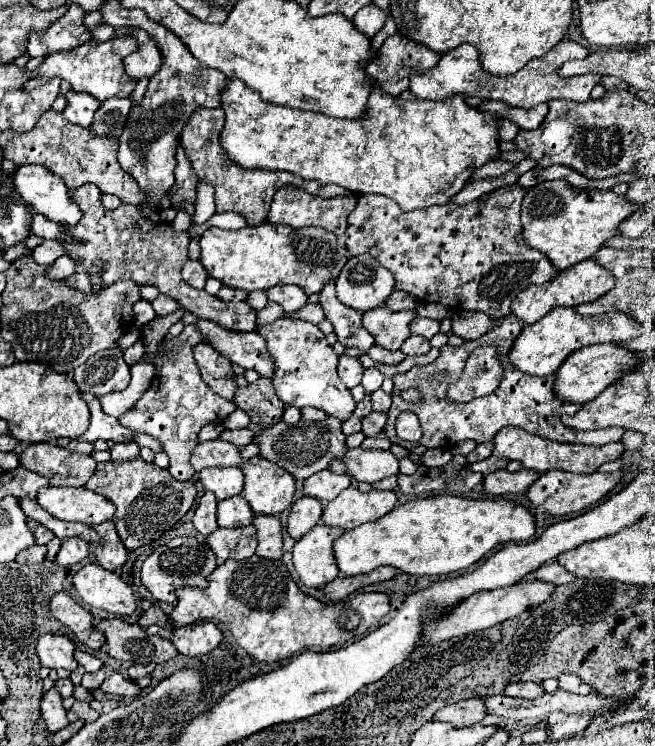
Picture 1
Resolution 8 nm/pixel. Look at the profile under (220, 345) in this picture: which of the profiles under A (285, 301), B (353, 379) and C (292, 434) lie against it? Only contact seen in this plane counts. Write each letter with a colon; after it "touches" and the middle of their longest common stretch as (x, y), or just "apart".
A: apart
B: apart
C: apart

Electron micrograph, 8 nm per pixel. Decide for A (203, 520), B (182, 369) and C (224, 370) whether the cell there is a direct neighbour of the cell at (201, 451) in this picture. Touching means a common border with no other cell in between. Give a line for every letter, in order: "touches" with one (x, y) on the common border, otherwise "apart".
A: apart
B: touches (190, 458)
C: apart

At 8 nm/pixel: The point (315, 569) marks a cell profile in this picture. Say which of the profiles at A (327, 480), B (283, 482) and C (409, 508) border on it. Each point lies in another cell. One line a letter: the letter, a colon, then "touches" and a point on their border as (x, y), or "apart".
A: apart
B: apart
C: touches (334, 552)

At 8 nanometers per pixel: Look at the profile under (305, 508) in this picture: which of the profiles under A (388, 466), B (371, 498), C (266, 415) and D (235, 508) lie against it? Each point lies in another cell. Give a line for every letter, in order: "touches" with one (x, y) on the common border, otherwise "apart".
A: apart
B: touches (322, 512)
C: apart
D: apart

